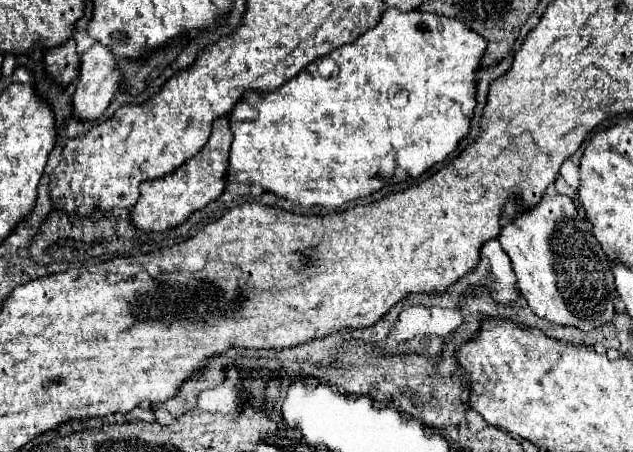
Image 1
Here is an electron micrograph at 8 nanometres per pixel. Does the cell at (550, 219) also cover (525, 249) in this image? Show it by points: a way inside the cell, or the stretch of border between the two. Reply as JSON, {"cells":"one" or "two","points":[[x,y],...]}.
{"cells":"one","points":[[526,236]]}

